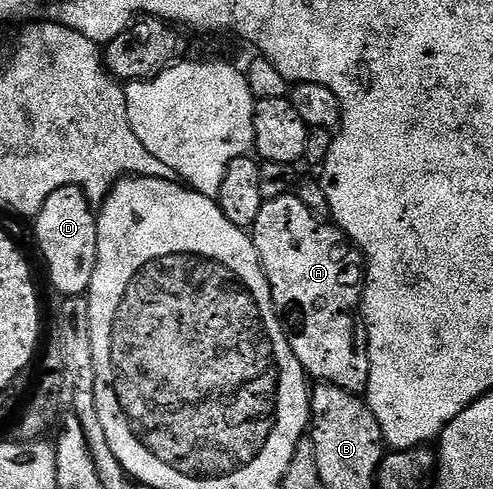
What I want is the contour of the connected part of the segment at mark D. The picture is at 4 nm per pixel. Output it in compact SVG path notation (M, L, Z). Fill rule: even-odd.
M75 184L52 190L33 224L38 248L46 259L50 284L59 292L59 297L86 296L91 291L92 274L98 261L98 218L95 205L90 203L84 190Z

